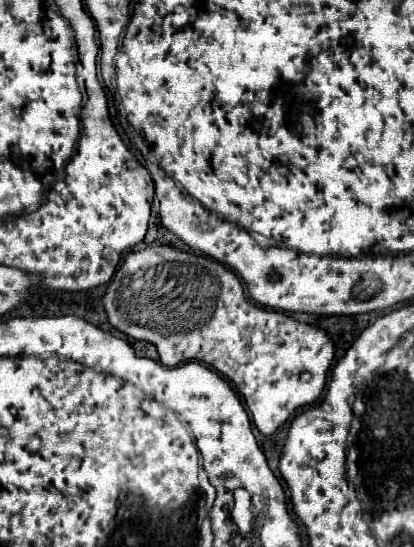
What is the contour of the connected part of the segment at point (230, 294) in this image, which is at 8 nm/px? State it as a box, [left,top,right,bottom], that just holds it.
[102,245,335,435]

